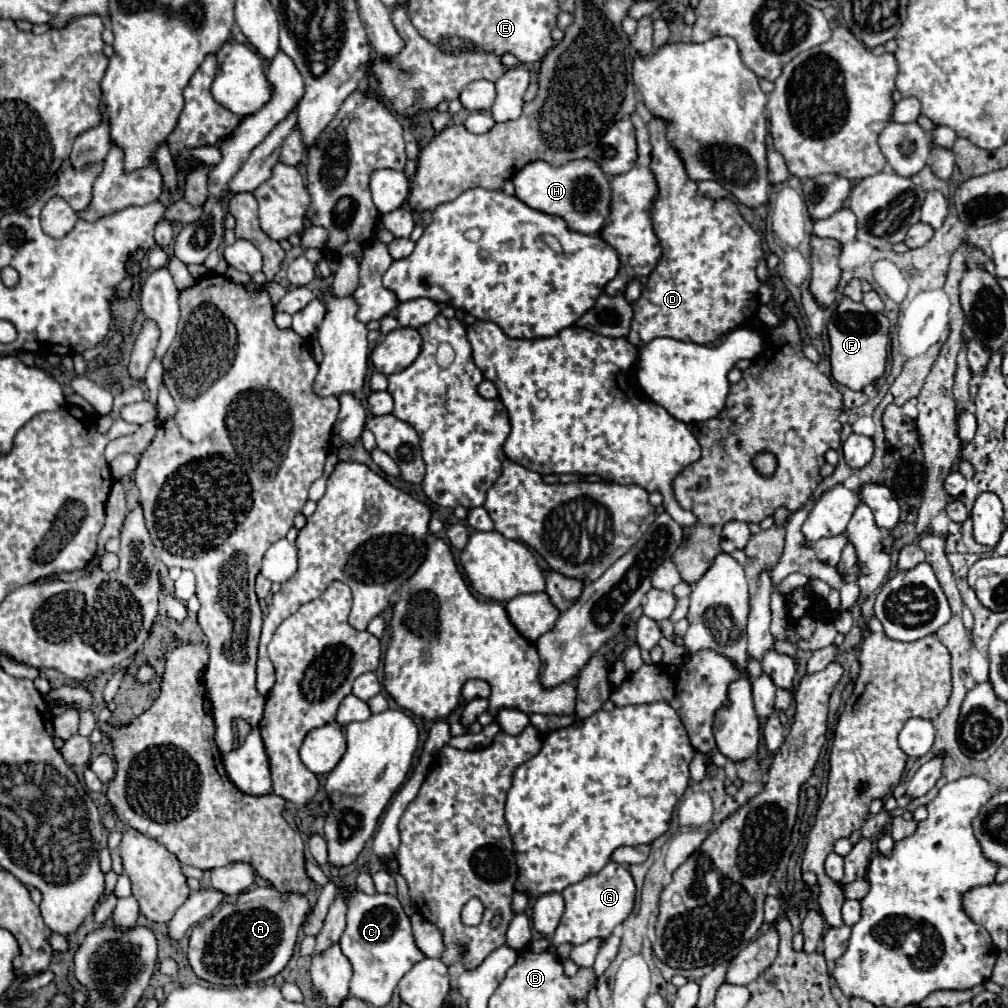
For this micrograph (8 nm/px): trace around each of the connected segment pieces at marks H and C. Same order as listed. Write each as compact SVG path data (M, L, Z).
M589 159L569 161L561 167L553 167L547 161L533 161L515 173L513 183L515 183L515 195L525 205L549 215L563 217L569 223L569 229L573 231L597 235L609 217L609 201L611 201L609 177L597 167L597 163Z
M375 857L367 861L367 871L374 874L378 871L387 871L397 881L397 897L393 895L365 895L365 893L349 893L345 889L339 889L337 897L343 897L347 901L347 929L339 941L343 955L353 965L353 979L351 979L351 995L357 999L363 999L365 1003L373 1007L385 1007L391 1001L391 995L401 981L401 977L425 956L417 947L413 933L411 933L411 921L407 915L415 911L415 905L409 899L409 887L405 879L387 867L387 857Z

